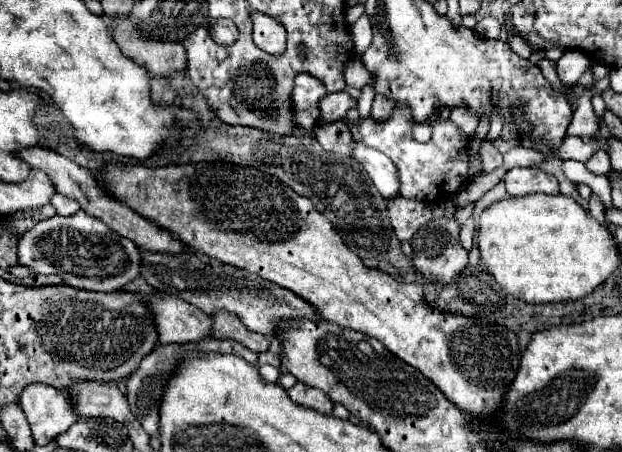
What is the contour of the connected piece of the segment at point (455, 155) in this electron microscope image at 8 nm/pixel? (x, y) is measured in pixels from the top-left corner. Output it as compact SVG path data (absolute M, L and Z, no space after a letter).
M395 105L393 113L385 121L371 121L369 117L359 117L355 123L349 119L343 119L343 123L349 127L349 133L355 141L383 151L397 167L399 175L399 195L405 199L417 199L435 203L441 197L441 189L447 185L447 195L455 195L461 185L465 185L471 177L471 139L461 135L459 127L451 119L443 119L441 113L436 111L426 121L432 127L431 139L427 143L419 143L413 139L413 126L417 124L413 117L409 117L407 105Z

